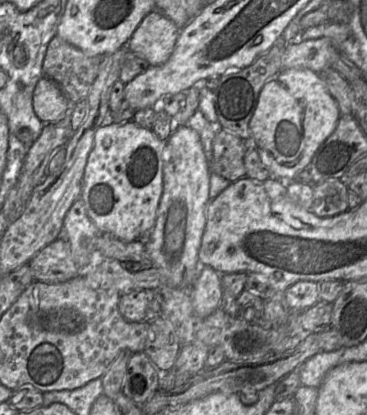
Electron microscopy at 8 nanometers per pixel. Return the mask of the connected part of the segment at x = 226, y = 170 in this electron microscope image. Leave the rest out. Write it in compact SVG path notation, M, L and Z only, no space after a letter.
M220 129L213 141L213 155L210 173L214 172L230 182L247 176L244 157L246 143L237 135Z

